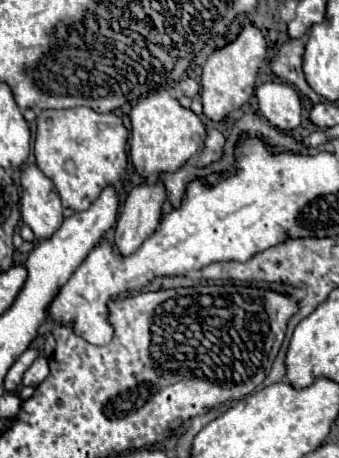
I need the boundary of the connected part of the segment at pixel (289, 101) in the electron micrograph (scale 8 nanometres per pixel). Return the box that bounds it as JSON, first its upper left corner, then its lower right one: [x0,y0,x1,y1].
[255,81,301,131]

